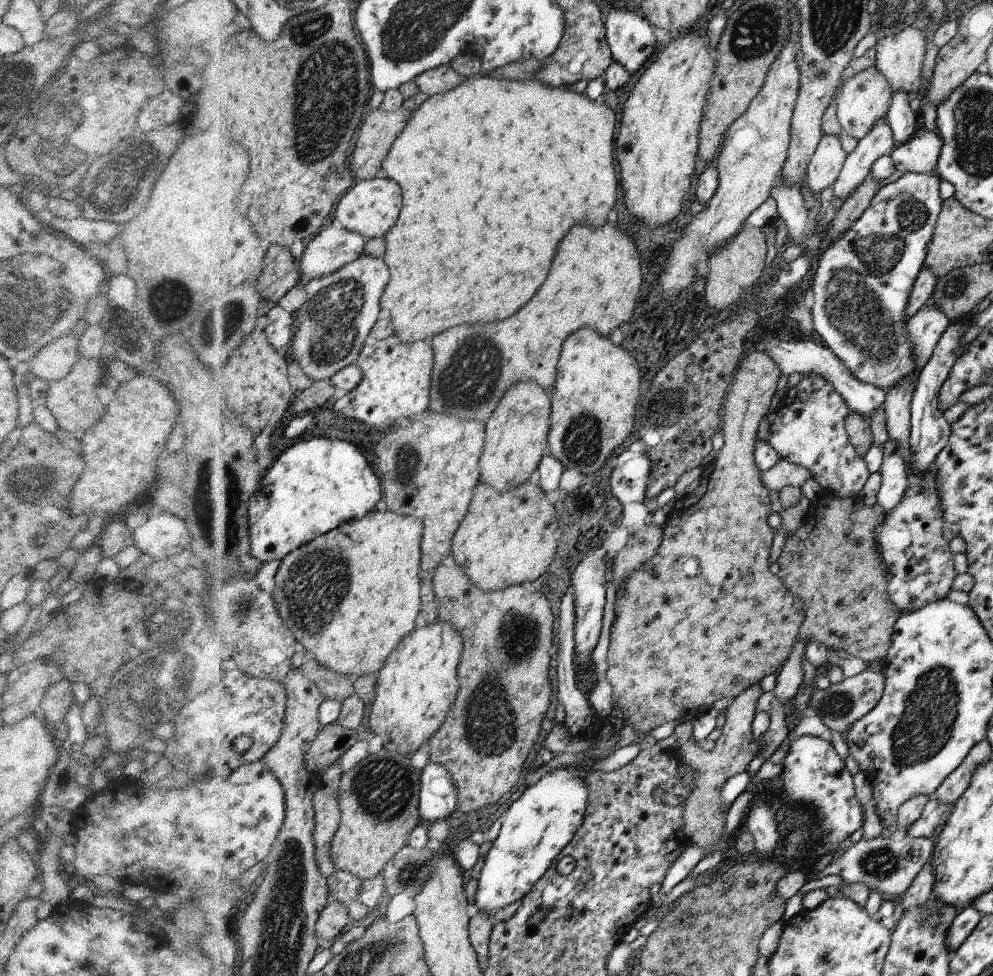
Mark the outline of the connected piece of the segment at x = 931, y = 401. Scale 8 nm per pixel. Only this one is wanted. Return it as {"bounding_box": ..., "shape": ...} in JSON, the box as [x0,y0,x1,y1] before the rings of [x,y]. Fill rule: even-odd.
{"bounding_box":[910,321,969,473],"shape":[[[969,321],[950,322],[947,329],[938,339],[932,356],[925,362],[917,376],[917,384],[913,392],[911,404],[912,427],[910,433],[911,463],[915,473],[927,473],[934,466],[937,454],[948,444],[951,437],[951,424],[945,419],[943,412],[937,407],[939,403],[940,387],[947,379],[953,364],[957,361],[957,352],[961,349],[961,342]]]}

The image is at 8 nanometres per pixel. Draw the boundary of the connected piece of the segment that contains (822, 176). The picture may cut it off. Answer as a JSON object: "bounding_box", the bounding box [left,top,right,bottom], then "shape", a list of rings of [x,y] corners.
{"bounding_box":[808,134,847,194],"shape":[[[824,134],[808,164],[808,186],[815,194],[821,194],[834,184],[842,170],[847,154],[842,149],[838,135]]]}

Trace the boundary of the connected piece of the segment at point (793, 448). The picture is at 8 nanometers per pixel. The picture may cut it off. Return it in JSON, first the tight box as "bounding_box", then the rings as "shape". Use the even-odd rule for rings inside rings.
{"bounding_box":[767,373,871,497],"shape":[[[816,373],[802,375],[800,382],[788,389],[781,397],[778,409],[775,411],[776,418],[770,424],[767,442],[779,454],[780,459],[786,459],[792,464],[806,467],[825,492],[838,493],[842,497],[859,496],[863,484],[871,473],[868,471],[864,459],[858,458],[856,449],[849,440],[845,427],[849,411],[846,402],[836,392],[831,382]]]}

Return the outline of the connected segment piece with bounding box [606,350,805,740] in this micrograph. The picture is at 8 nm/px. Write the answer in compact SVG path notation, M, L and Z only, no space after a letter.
M756 350L747 353L746 358L741 362L741 366L738 367L737 376L729 390L729 403L726 403L725 406L724 444L722 448L714 461L704 467L700 485L682 498L681 503L673 509L662 526L664 536L657 554L644 566L636 570L636 574L624 586L617 588L614 605L615 618L611 625L606 659L608 663L606 678L612 686L613 708L614 704L618 704L618 708L624 714L620 719L626 719L627 724L639 733L640 740L648 732L665 722L674 722L674 720L676 722L692 721L700 714L710 710L716 700L730 696L737 697L747 688L760 683L764 676L777 674L786 659L792 654L794 643L800 639L801 624L805 620L804 602L791 593L783 580L779 576L774 576L768 568L772 528L766 524L766 518L770 516L772 508L770 508L770 498L768 498L770 494L762 484L760 469L757 467L755 456L758 426L762 422L762 417L768 413L770 401L776 393L776 385L781 374L780 367L768 353Z

